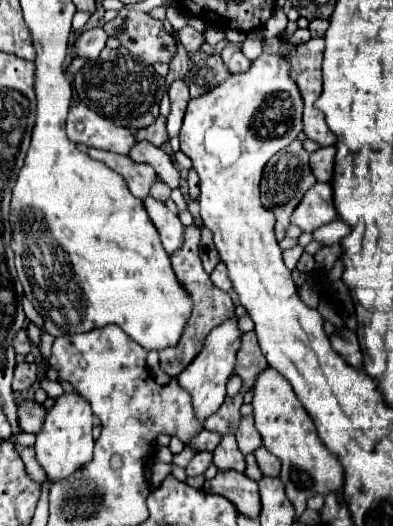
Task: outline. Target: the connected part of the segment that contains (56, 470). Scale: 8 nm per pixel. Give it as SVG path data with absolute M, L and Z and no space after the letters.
M64 393L56 399L54 407L46 413L44 425L36 439L36 459L52 481L70 477L76 469L92 459L92 407L80 393Z

